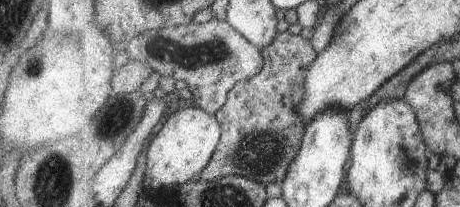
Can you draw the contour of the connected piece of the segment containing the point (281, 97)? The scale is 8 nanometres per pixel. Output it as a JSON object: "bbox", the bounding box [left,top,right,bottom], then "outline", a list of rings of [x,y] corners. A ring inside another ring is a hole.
{"bbox":[194,30,319,185],"outline":[[[287,30],[280,32],[279,36],[261,51],[264,58],[262,71],[250,79],[239,81],[232,88],[228,101],[217,111],[216,115],[223,127],[223,134],[211,162],[194,180],[212,181],[224,176],[244,176],[266,185],[272,182],[281,184],[287,178],[292,162],[301,150],[306,133],[305,121],[297,108],[305,98],[307,75],[319,53],[312,47],[309,39],[304,39],[300,34],[294,35]]]}

